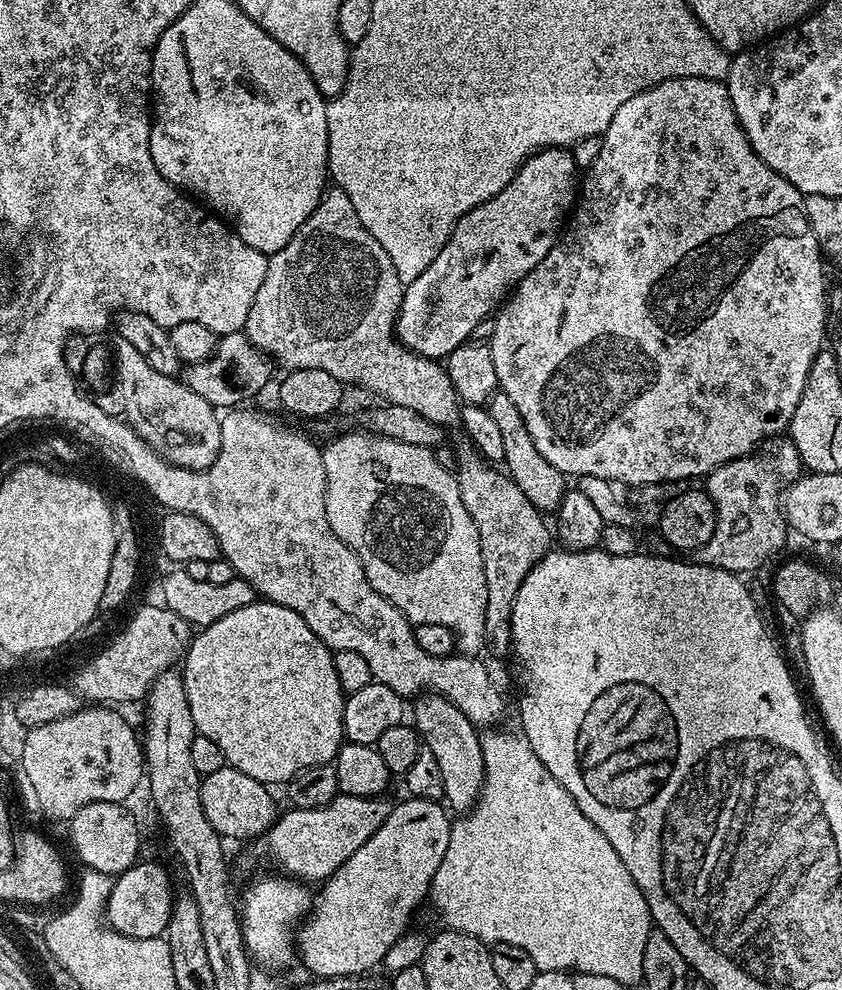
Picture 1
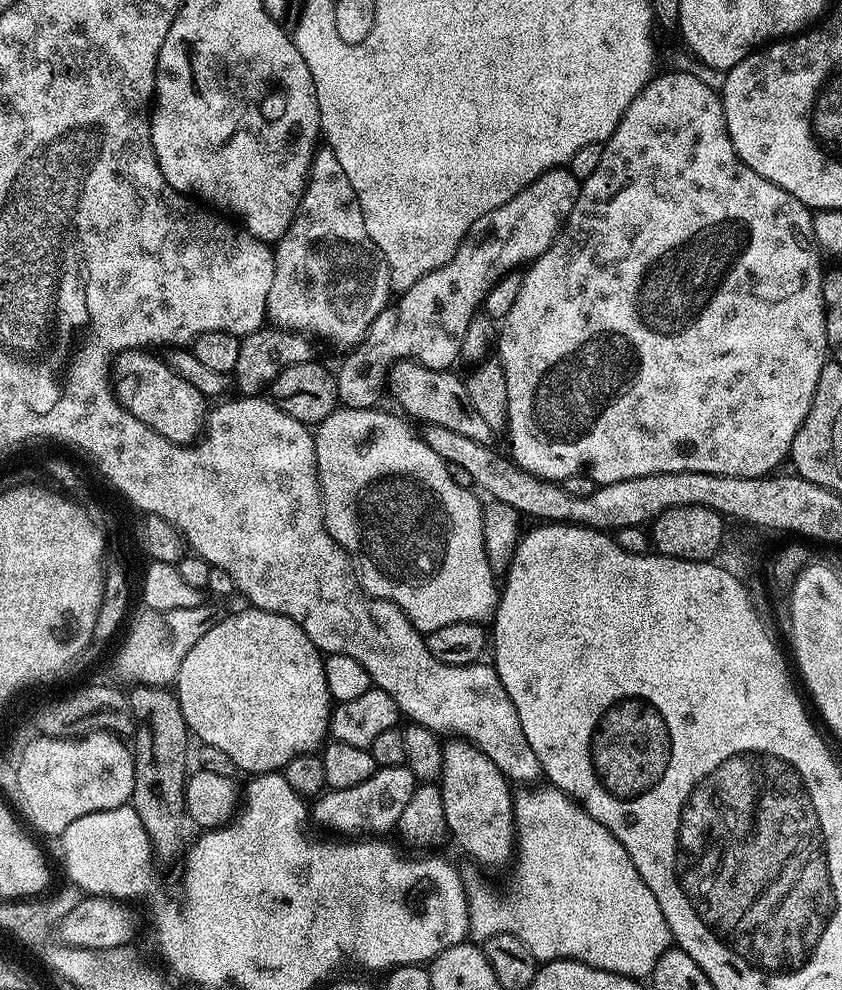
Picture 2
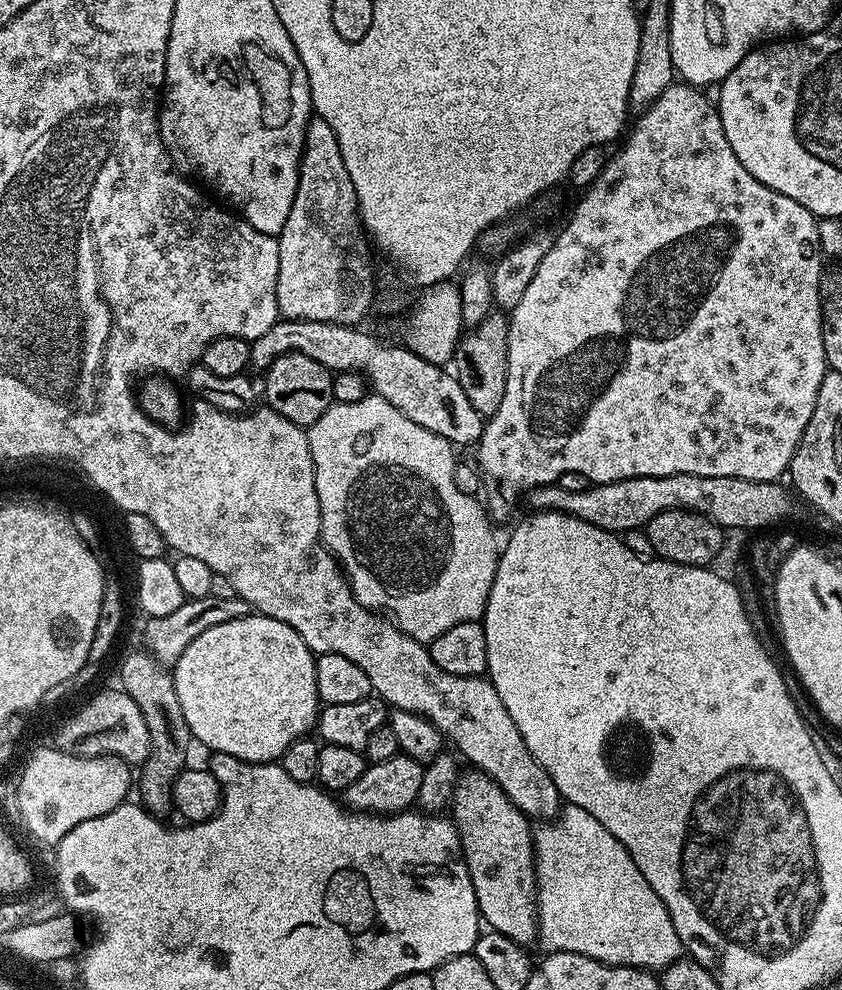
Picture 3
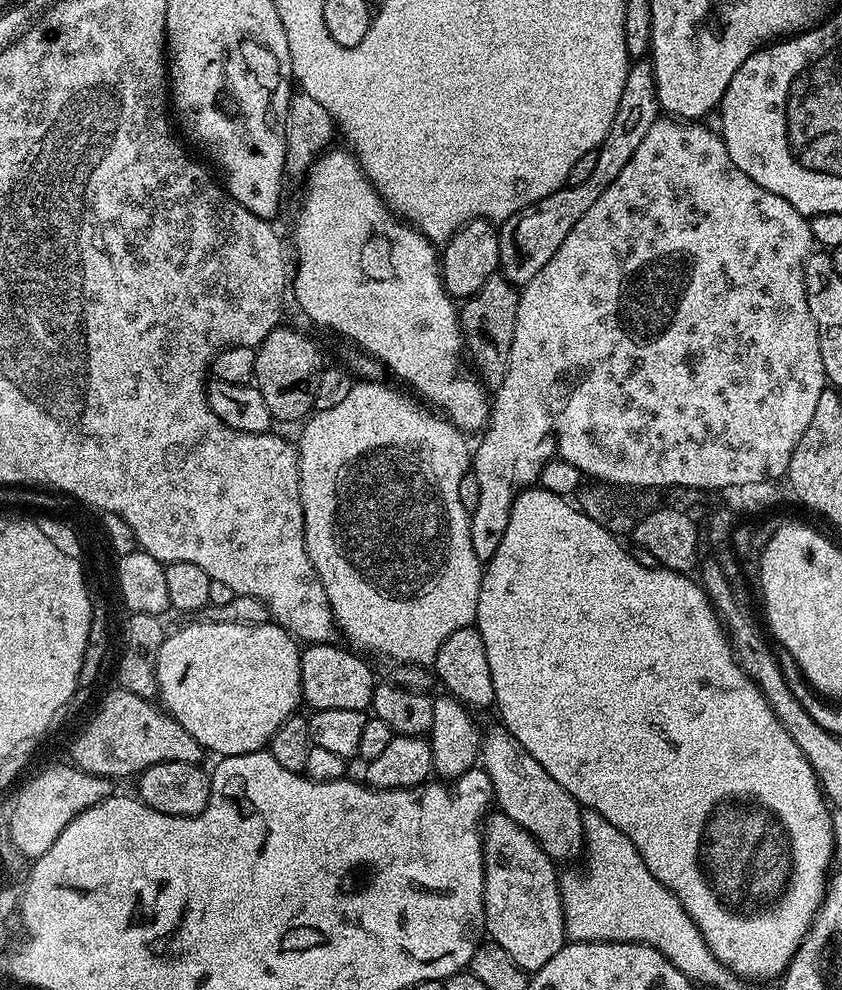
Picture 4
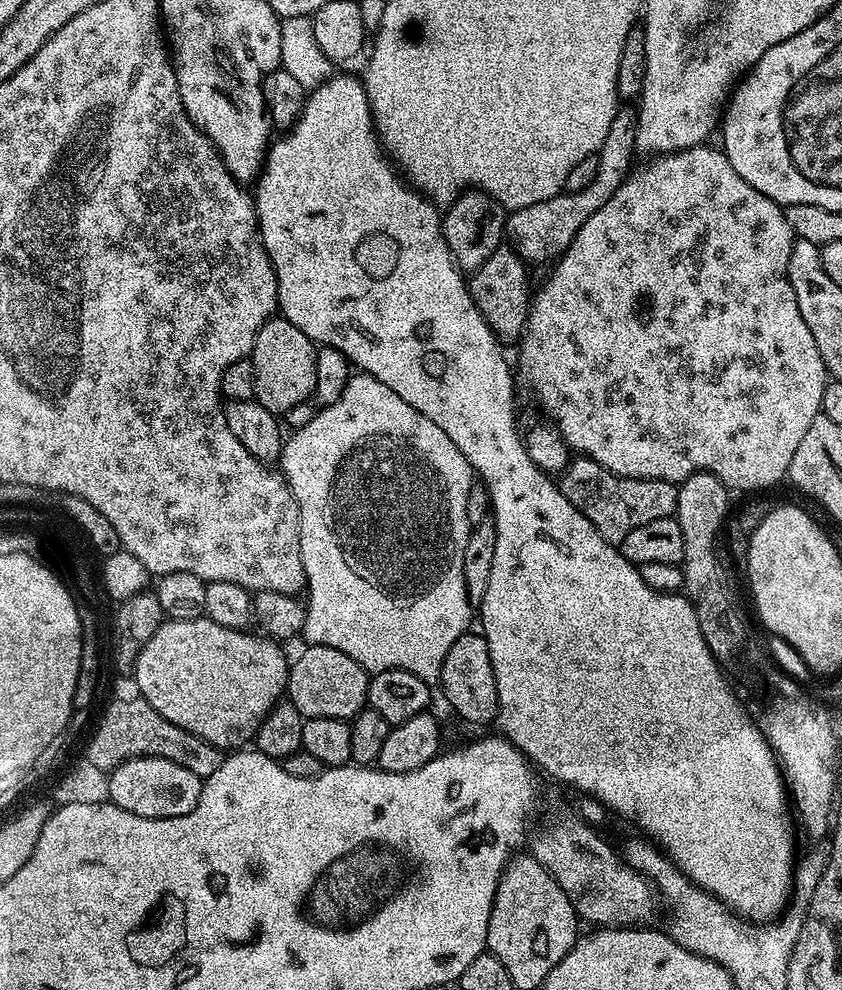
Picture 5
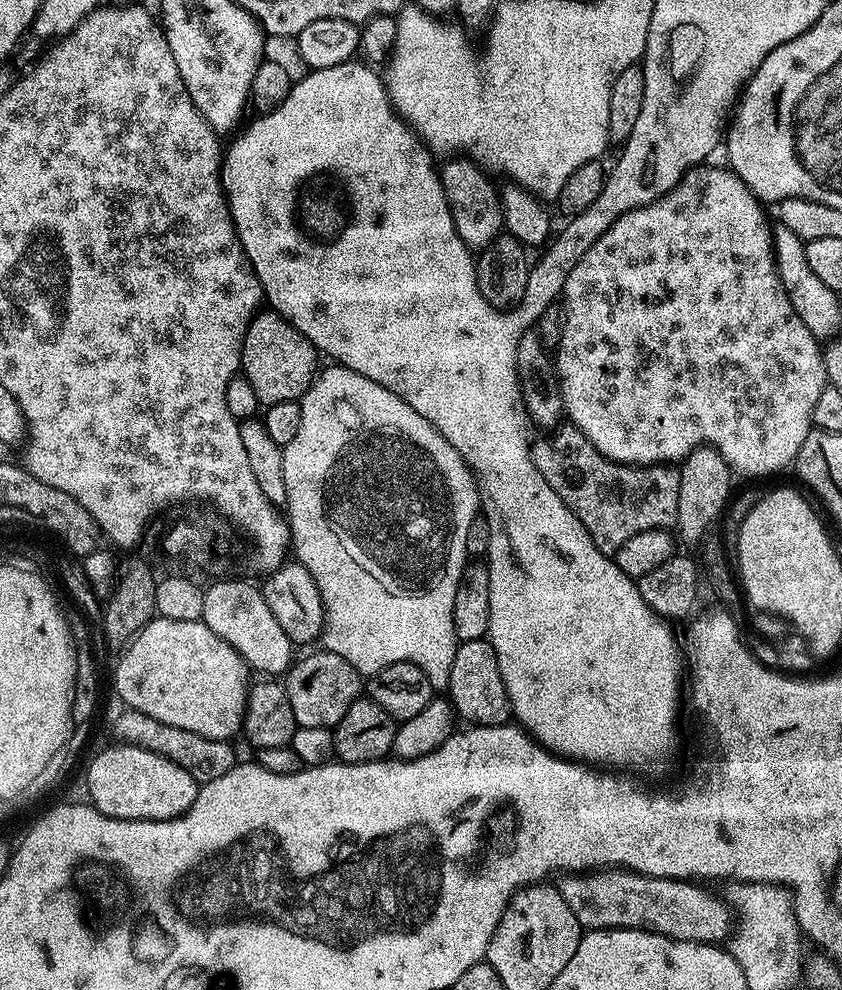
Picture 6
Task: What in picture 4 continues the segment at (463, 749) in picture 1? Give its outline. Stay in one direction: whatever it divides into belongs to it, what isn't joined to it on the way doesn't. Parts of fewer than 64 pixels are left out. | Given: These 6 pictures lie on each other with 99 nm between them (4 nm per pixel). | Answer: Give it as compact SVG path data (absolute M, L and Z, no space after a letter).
M496 810L483 821L482 839L484 842L484 927L491 943L502 946L510 958L529 974L536 972L566 942L564 934L564 907L560 897L560 876L556 872L557 865L548 856L539 842L529 834L518 822L514 822L505 812Z

